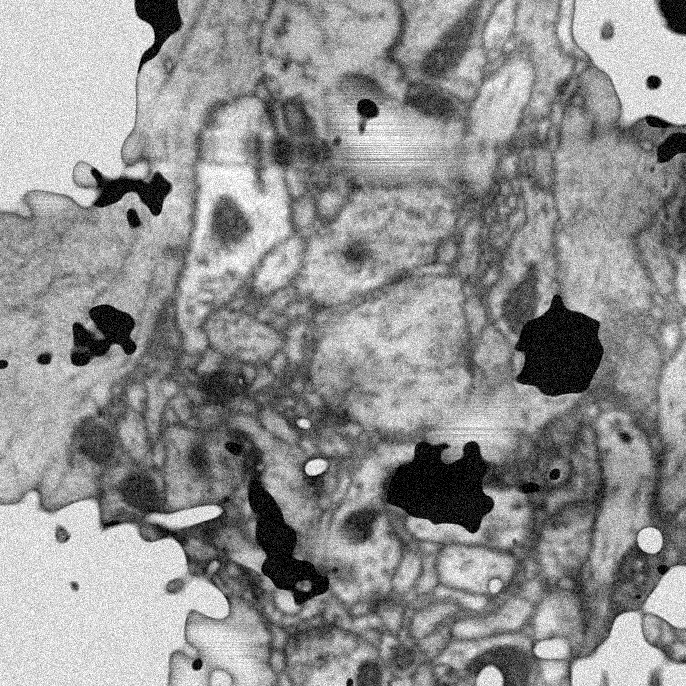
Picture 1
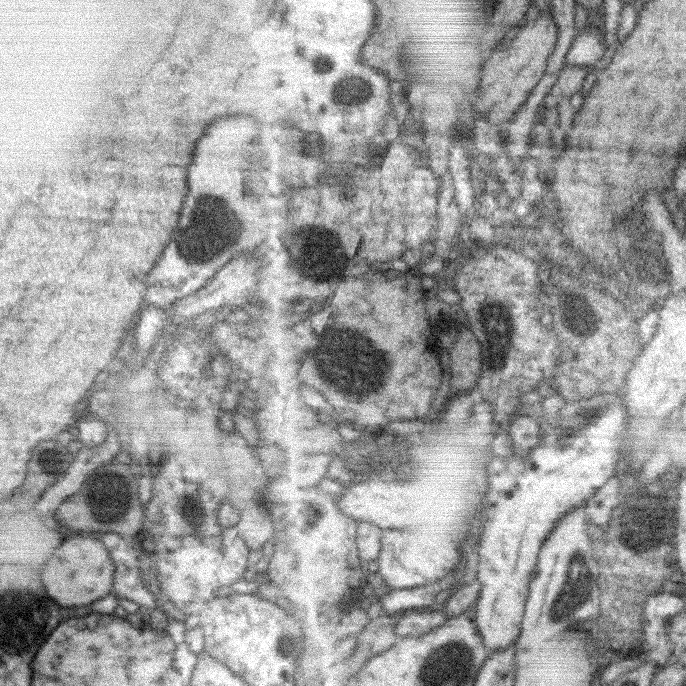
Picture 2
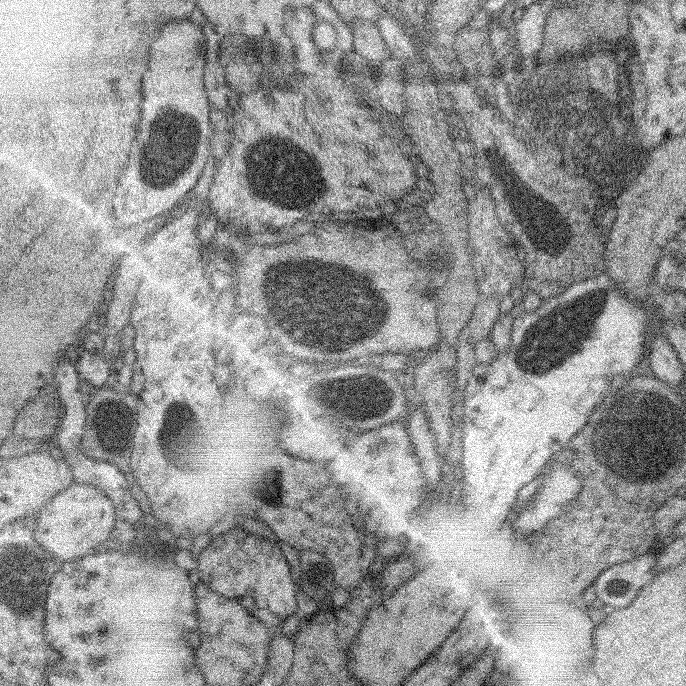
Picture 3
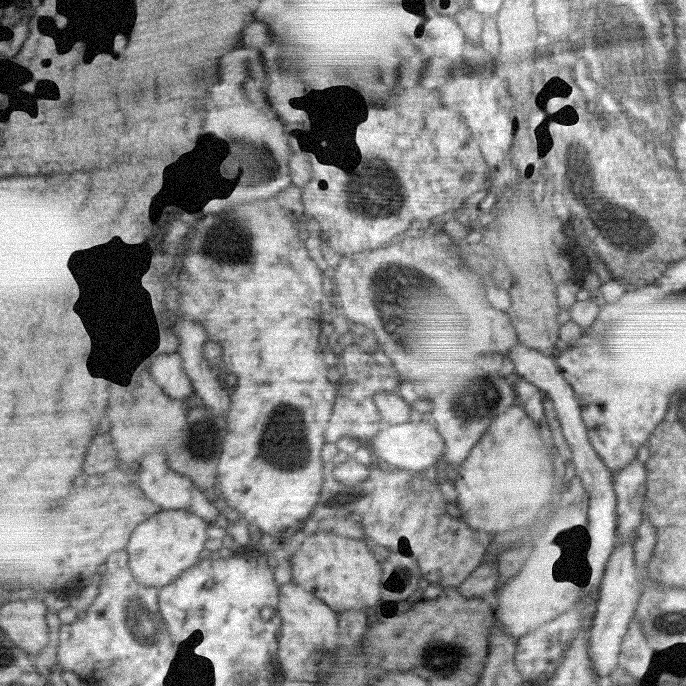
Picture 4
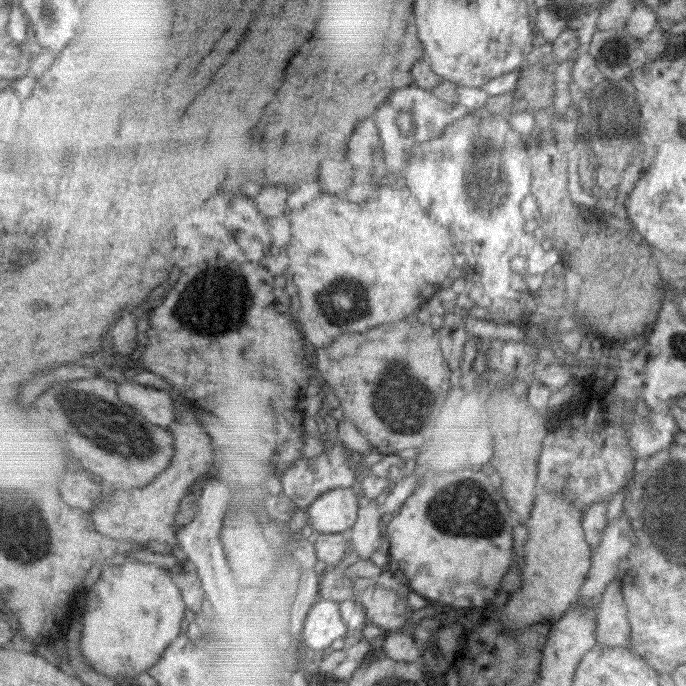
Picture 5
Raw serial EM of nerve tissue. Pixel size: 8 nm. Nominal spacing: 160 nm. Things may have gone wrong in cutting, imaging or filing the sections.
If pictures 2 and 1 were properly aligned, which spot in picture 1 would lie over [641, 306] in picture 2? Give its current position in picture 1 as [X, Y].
[653, 298]

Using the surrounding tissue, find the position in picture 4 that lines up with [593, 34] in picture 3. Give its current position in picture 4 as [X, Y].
[649, 17]

